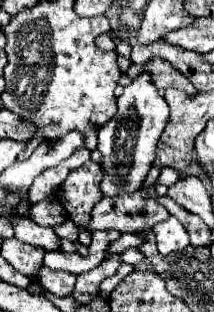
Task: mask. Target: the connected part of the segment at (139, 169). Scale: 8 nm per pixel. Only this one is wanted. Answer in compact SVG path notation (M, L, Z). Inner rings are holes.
M141 72L133 78L131 84L125 86L123 94L117 98L119 110L117 114L99 130L99 150L103 154L103 180L101 190L103 196L117 196L123 192L135 192L141 188L153 160L157 140L167 124L169 108L167 102L161 100L157 88L151 84L151 74Z

